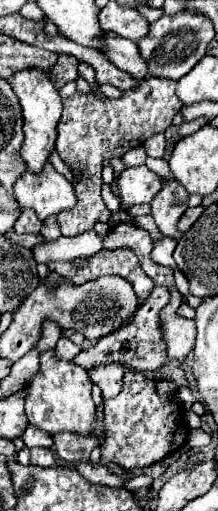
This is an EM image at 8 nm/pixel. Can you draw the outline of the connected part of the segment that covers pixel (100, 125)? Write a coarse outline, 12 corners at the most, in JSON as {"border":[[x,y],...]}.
{"border":[[149,76],[121,98],[63,100],[55,148],[77,236],[111,212],[103,162],[165,132],[183,106],[175,80]]}

